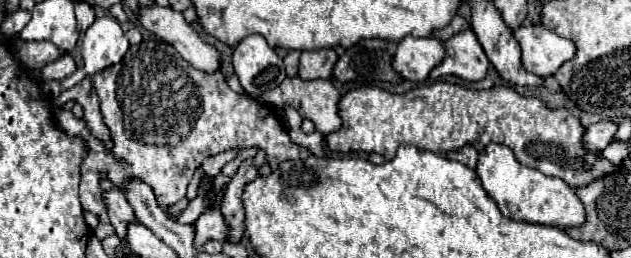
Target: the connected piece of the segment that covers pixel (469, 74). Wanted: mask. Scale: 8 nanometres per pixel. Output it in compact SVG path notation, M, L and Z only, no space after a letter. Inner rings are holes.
M471 28L449 38L445 42L445 48L447 48L445 60L437 68L433 68L429 78L439 78L447 74L463 78L467 82L477 82L485 78L489 60Z

